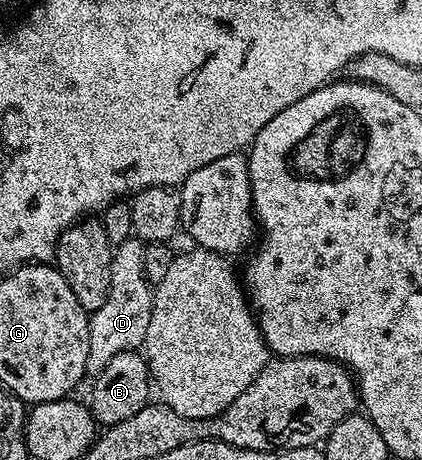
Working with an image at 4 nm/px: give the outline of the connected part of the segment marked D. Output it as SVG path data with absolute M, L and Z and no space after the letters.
M132 236L120 245L123 247L123 258L119 258L119 266L110 266L115 270L110 270L109 294L105 304L90 315L89 351L86 360L88 375L101 373L105 365L121 352L138 349L148 332L154 291L144 275L144 262L139 262L139 258L135 258L135 270L127 270L127 262L131 262L131 254L135 254L135 243L138 240Z

